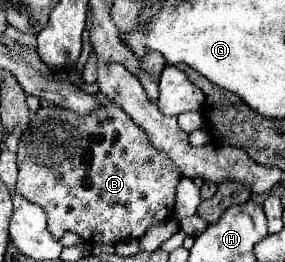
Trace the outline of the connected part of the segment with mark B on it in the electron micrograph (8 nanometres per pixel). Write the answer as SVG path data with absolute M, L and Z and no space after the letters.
M104 103L102 109L82 117L82 115L76 115L68 109L60 109L60 107L40 107L38 113L34 115L34 119L30 121L28 125L28 131L26 131L26 139L22 143L22 137L20 137L20 143L18 143L18 183L16 183L16 193L20 193L22 197L26 197L28 201L40 205L46 213L48 213L48 231L52 233L52 237L60 239L64 233L72 231L72 233L78 233L82 239L86 239L88 243L118 243L120 239L128 239L128 237L142 237L144 231L148 227L152 227L154 223L158 221L164 221L166 217L172 215L172 209L174 209L174 195L176 195L176 185L180 181L180 173L174 169L172 161L164 157L164 153L156 151L148 139L148 135L144 133L142 127L138 127L130 115L124 113L124 109L120 109L116 103Z

